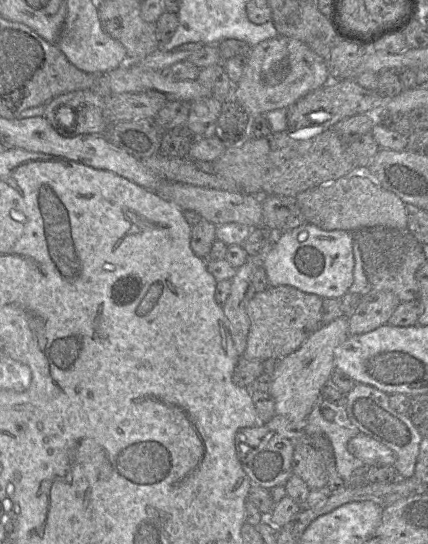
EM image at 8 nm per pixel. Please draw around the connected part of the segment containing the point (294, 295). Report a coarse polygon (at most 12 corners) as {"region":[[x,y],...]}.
{"region":[[292,286],[247,305],[248,360],[283,358],[322,326],[321,297]]}

